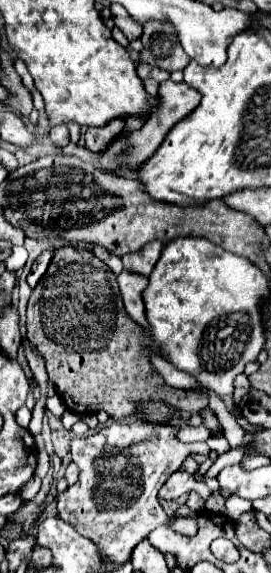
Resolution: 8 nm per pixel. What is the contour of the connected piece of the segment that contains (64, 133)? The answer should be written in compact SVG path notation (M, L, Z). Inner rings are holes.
M55 125L55 127L51 127L49 137L51 137L51 141L53 141L57 147L65 147L65 145L69 143L69 131L67 131L65 125Z

